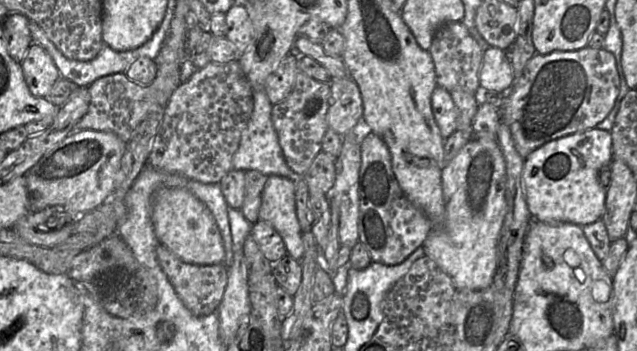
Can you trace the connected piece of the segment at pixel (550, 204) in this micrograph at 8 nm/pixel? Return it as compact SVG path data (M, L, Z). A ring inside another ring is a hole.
M596 128L546 143L526 159L523 187L533 220L548 224L592 224L605 212L613 160L611 131Z

